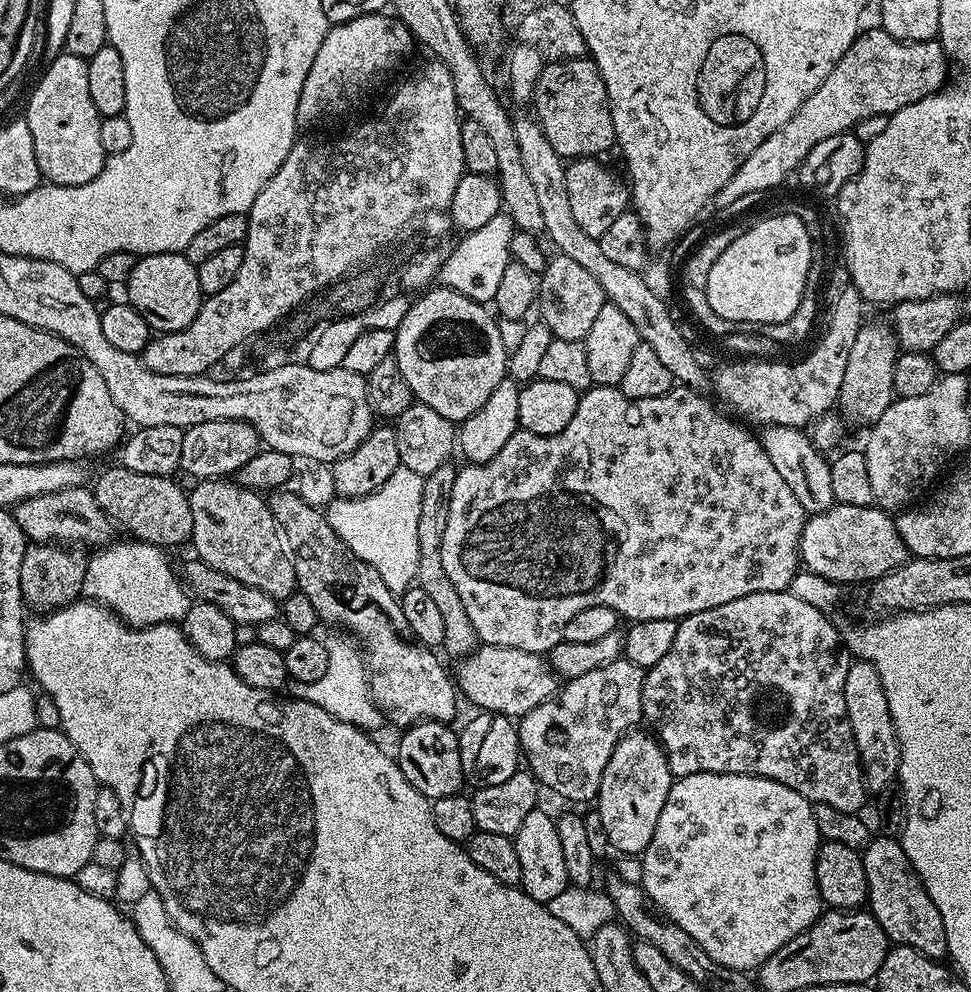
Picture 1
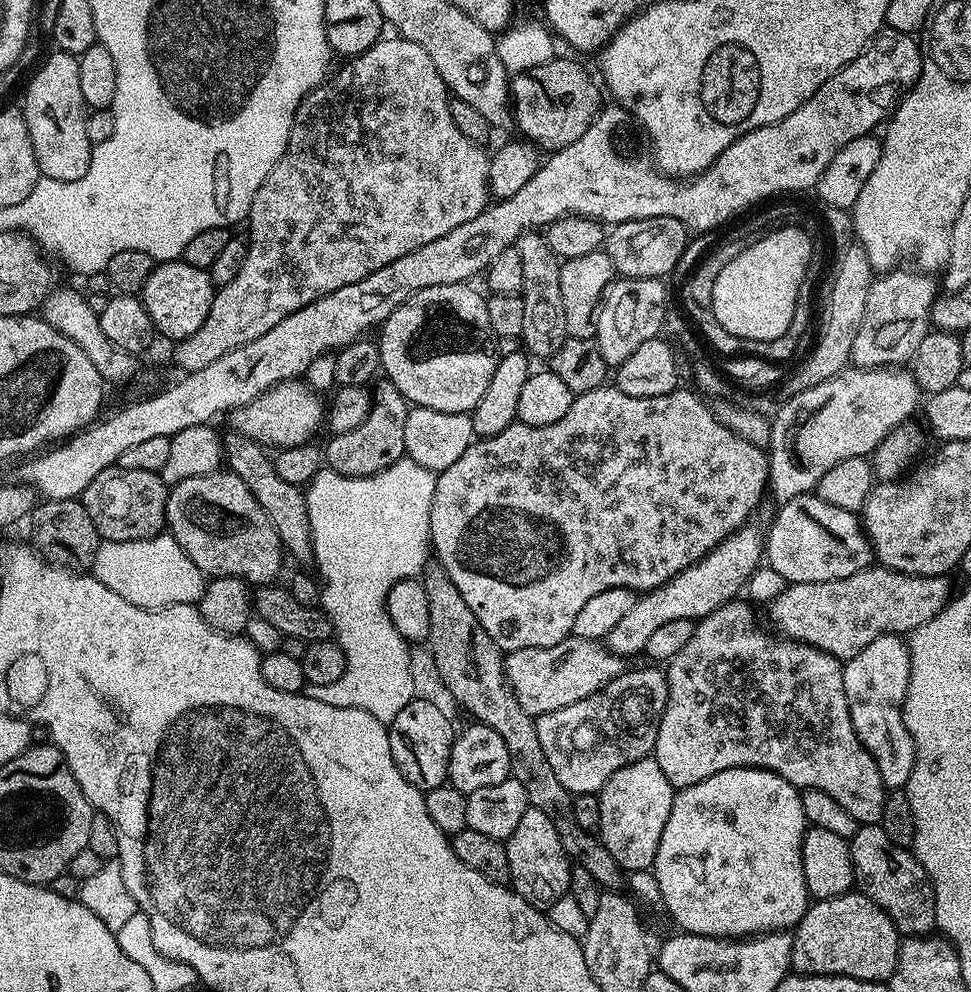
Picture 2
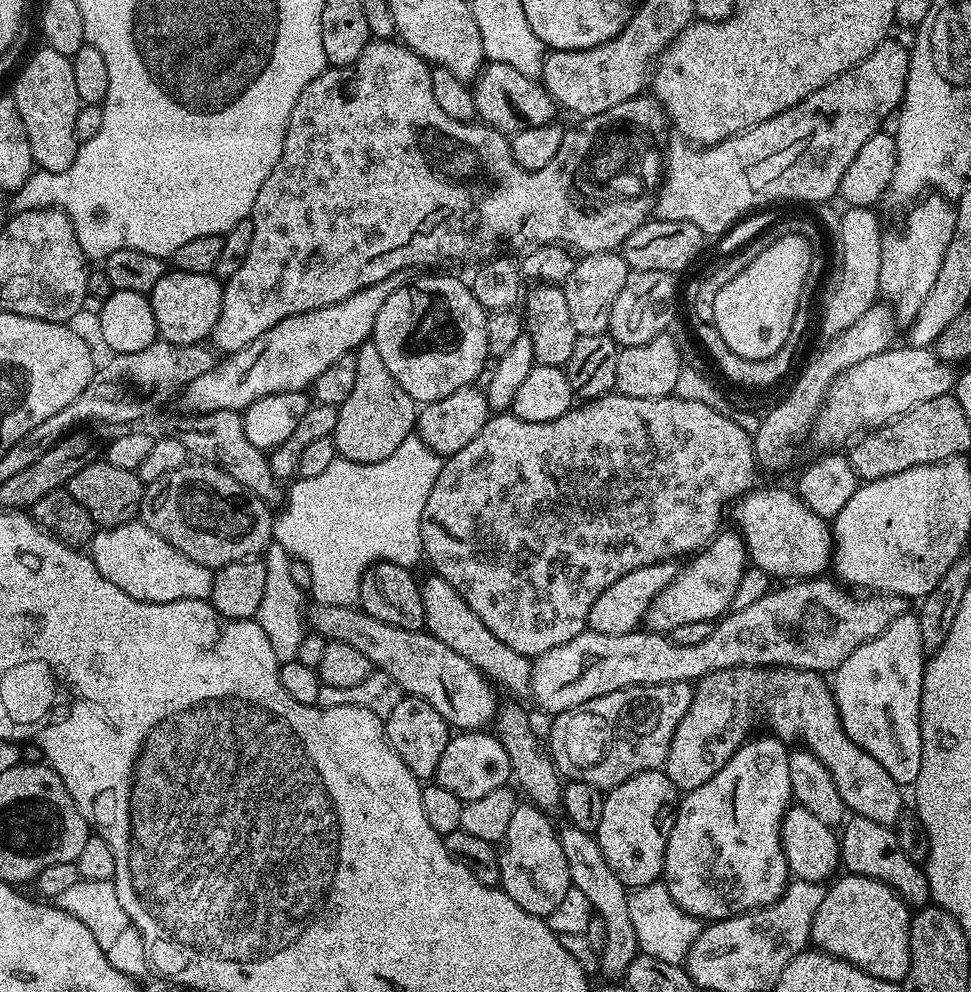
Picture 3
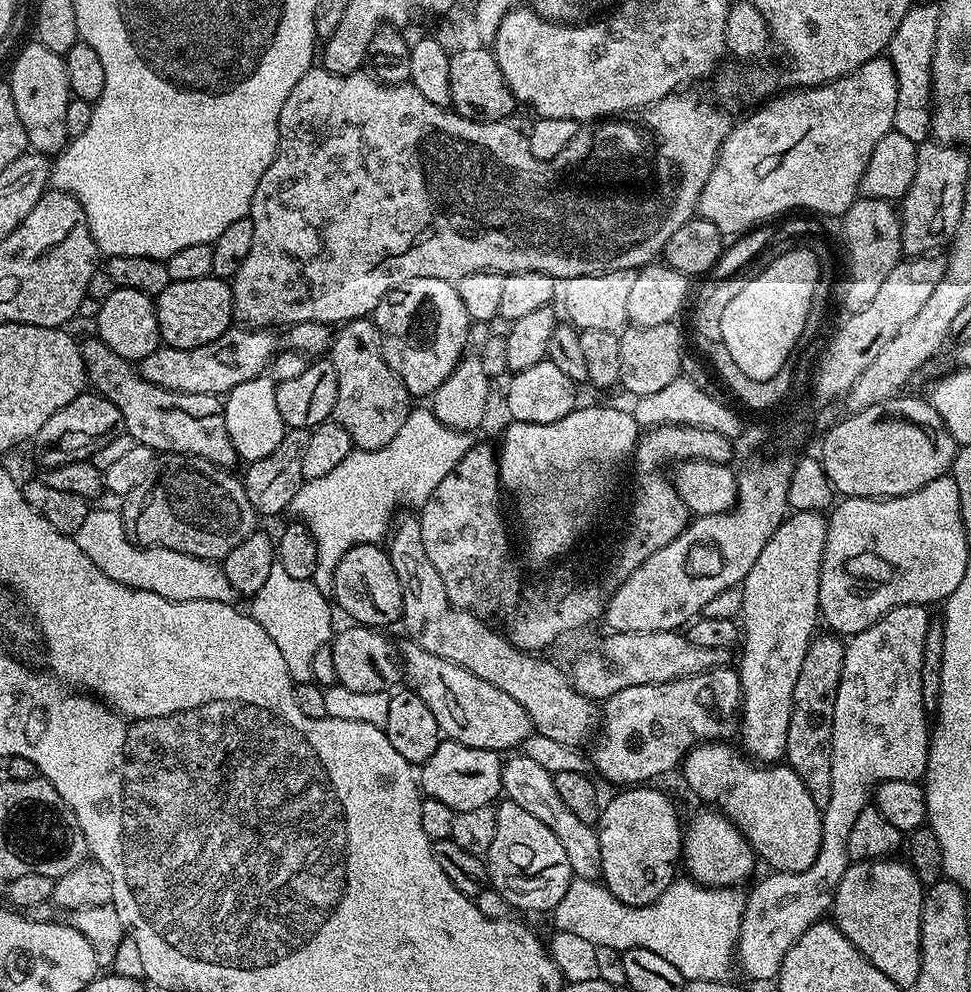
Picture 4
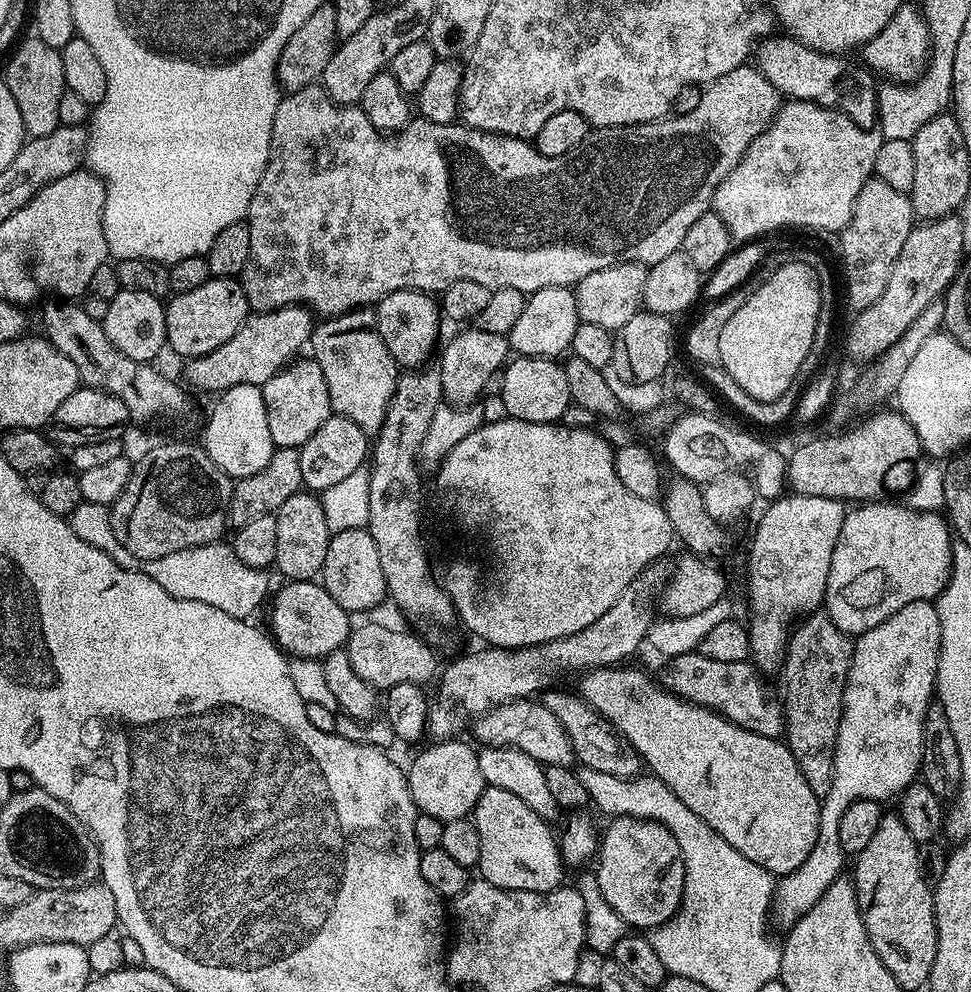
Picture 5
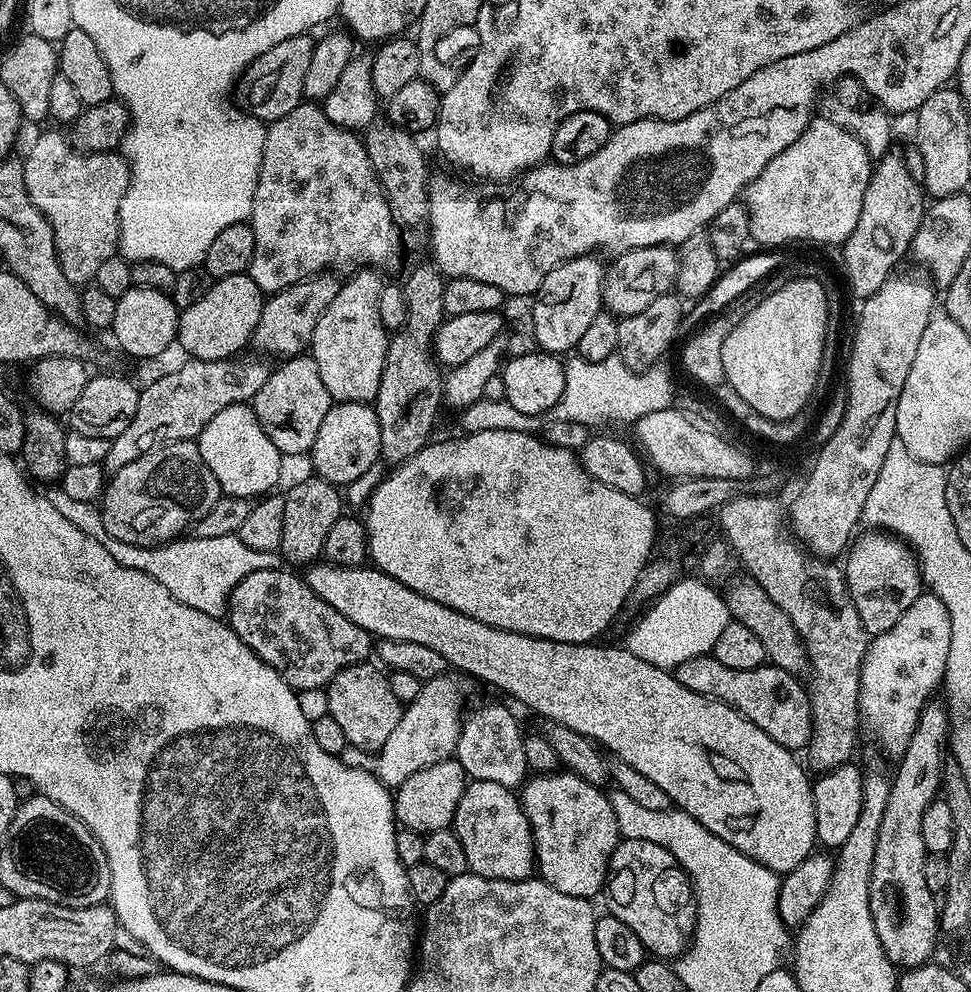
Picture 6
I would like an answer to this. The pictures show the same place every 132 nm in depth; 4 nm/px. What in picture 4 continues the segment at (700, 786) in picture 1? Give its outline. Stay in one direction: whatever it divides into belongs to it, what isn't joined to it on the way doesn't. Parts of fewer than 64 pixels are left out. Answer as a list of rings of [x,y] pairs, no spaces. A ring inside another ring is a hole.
[[[792,512],[790,518],[774,530],[770,542],[766,542],[762,554],[758,554],[758,562],[750,566],[750,574],[746,574],[740,588],[738,616],[742,621],[744,653],[738,663],[742,686],[738,740],[741,740],[743,751],[764,766],[784,760],[786,734],[790,730],[790,714],[794,706],[794,682],[798,682],[798,674],[802,674],[802,658],[806,658],[806,650],[817,631],[816,620],[818,624],[821,619],[818,586],[827,533],[828,522],[821,513]],[[704,810],[708,812],[700,812],[697,814],[696,817],[693,818],[692,821],[687,821],[686,827],[683,829],[682,832],[682,864],[683,867],[686,869],[688,867],[687,875],[691,877],[691,879],[695,880],[697,884],[705,884],[708,888],[731,888],[733,886],[740,886],[743,885],[743,880],[747,878],[748,875],[751,874],[752,871],[755,870],[756,864],[758,865],[758,857],[755,852],[753,852],[752,847],[750,846],[750,842],[746,837],[743,836],[737,830],[735,824],[732,823],[731,820],[728,819],[727,816],[724,815],[723,812],[719,810]]]

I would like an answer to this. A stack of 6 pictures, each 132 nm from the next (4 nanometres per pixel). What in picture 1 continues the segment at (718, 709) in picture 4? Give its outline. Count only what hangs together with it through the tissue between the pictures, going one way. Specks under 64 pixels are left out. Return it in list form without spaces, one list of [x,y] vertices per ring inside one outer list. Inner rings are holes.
[[[615,660],[606,666],[590,670],[590,674],[582,674],[582,678],[567,681],[559,691],[534,706],[534,710],[519,717],[520,751],[526,761],[527,771],[531,772],[543,787],[545,784],[550,791],[557,792],[568,800],[595,801],[600,795],[602,774],[606,770],[606,762],[610,762],[610,754],[614,754],[614,746],[629,729],[639,725],[636,723],[644,716],[644,673],[645,669],[634,666],[629,660]]]

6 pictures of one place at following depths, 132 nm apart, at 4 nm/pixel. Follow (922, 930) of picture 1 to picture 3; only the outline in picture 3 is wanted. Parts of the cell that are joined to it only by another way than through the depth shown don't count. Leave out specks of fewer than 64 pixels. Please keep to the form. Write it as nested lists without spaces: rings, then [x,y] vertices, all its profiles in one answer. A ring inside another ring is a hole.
[[[852,814],[839,829],[838,839],[840,863],[851,875],[886,882],[886,886],[893,888],[913,909],[919,910],[929,903],[932,891],[928,885],[928,873],[921,865],[915,864],[906,856],[892,828],[873,822],[871,818]]]

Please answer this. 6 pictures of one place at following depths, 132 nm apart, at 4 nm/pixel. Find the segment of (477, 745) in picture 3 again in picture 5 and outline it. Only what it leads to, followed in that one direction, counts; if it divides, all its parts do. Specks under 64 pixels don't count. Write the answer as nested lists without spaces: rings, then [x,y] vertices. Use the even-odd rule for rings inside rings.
[[[453,738],[430,744],[430,748],[424,748],[412,760],[412,765],[407,765],[408,789],[412,800],[416,804],[417,813],[425,812],[430,818],[438,818],[445,822],[450,820],[462,820],[472,815],[478,798],[485,790],[485,782],[482,778],[482,766],[478,766],[478,752],[474,747],[463,744],[463,739]]]

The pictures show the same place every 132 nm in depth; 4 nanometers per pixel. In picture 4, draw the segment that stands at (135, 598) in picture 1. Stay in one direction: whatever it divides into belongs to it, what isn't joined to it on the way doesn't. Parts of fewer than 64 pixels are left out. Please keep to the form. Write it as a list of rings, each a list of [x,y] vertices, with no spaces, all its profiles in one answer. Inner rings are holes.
[[[93,507],[82,521],[75,537],[78,550],[114,582],[138,590],[150,590],[174,602],[222,602],[232,604],[238,593],[230,586],[223,567],[217,561],[194,558],[173,548],[141,546],[131,535],[124,533],[124,520],[112,508]]]

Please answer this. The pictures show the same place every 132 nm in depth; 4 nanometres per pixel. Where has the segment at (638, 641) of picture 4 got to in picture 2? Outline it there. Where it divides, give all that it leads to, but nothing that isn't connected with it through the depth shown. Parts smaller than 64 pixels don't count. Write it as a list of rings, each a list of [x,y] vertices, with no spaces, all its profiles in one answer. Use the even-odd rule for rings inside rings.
[[[869,566],[858,574],[850,574],[850,578],[788,584],[767,605],[767,623],[785,640],[797,640],[846,662],[870,646],[874,638],[911,634],[918,626],[930,622],[954,595],[948,579],[947,575],[915,576]],[[574,635],[558,642],[558,646],[514,650],[504,656],[505,676],[518,698],[518,706],[533,718],[550,710],[562,710],[562,706],[574,706],[574,702],[594,694],[625,670],[625,657],[609,652],[607,643]]]

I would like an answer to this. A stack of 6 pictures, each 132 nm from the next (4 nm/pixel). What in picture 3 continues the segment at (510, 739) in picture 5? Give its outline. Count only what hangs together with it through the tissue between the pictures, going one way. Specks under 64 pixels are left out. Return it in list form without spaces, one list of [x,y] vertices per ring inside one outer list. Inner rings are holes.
[[[315,602],[307,605],[306,624],[311,631],[322,634],[324,640],[346,642],[346,646],[354,646],[354,650],[366,654],[373,669],[394,678],[394,682],[398,682],[398,686],[407,695],[430,702],[430,706],[434,706],[434,710],[438,710],[438,714],[442,714],[444,721],[453,729],[484,730],[493,723],[498,711],[497,689],[483,672],[479,672],[470,662],[466,662],[466,658],[462,658],[458,650],[450,650],[446,642],[438,642],[438,638],[434,638],[427,630],[402,630],[398,626],[378,622],[378,618],[370,618],[370,614],[366,614],[359,606],[334,606]]]

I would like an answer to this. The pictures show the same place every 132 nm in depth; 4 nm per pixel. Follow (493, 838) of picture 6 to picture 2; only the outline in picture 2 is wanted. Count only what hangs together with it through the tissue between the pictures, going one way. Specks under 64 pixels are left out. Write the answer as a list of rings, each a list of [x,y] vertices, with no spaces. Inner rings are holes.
[[[529,806],[506,841],[510,858],[510,887],[521,898],[537,906],[549,906],[569,895],[573,865],[554,830],[554,822],[542,810]]]

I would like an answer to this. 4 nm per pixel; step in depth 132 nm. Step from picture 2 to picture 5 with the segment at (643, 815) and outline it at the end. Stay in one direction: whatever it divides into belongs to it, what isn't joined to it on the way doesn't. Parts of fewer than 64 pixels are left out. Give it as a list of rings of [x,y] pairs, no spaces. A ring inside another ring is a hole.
[[[617,816],[607,823],[594,872],[602,898],[606,898],[629,929],[662,927],[679,910],[684,893],[684,859],[674,834],[664,824],[633,816]]]

